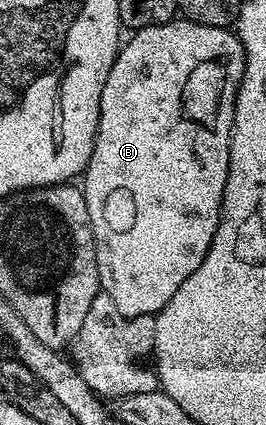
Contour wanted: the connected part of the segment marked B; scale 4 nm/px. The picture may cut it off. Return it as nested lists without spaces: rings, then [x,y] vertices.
[[[177,17],[162,25],[150,25],[131,32],[126,42],[116,55],[114,65],[106,77],[106,85],[102,85],[102,101],[100,102],[100,120],[96,130],[94,149],[90,153],[88,168],[82,176],[82,190],[86,197],[86,209],[90,213],[90,225],[96,242],[98,257],[98,277],[100,290],[118,305],[118,313],[126,317],[156,316],[178,293],[178,285],[202,265],[206,253],[212,244],[214,233],[220,220],[220,206],[226,189],[228,162],[230,161],[230,141],[232,140],[232,122],[236,108],[236,91],[240,88],[240,79],[244,75],[244,50],[235,30],[226,27],[211,27],[196,23],[193,19]]]

